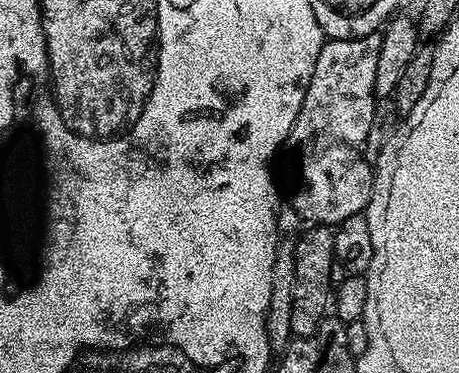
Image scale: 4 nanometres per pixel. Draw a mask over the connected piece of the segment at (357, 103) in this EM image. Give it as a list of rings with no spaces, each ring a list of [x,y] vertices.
[[[371,32],[369,36],[359,36],[349,40],[328,40],[318,54],[318,62],[314,62],[314,74],[310,78],[310,86],[306,86],[306,98],[302,98],[302,110],[298,110],[298,118],[292,127],[290,145],[296,151],[296,189],[292,192],[292,208],[301,216],[308,220],[312,226],[335,226],[342,223],[346,218],[359,216],[365,211],[372,197],[372,174],[373,165],[368,164],[360,157],[360,151],[364,148],[364,143],[372,136],[372,123],[374,122],[374,110],[376,109],[377,94],[374,86],[374,74],[378,74],[378,50],[380,49],[381,33]]]

